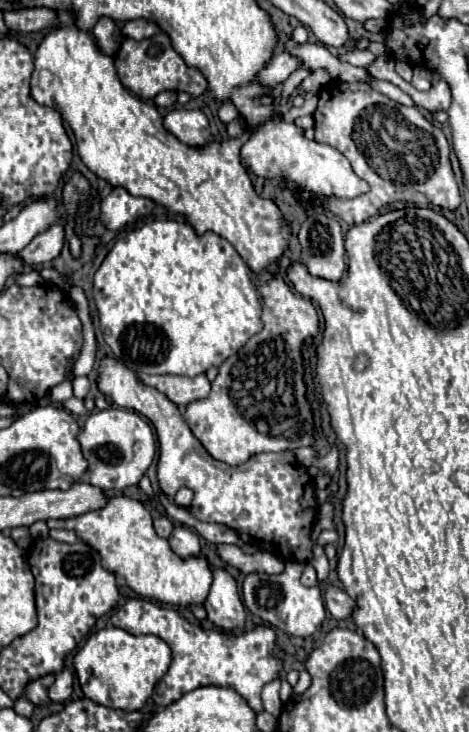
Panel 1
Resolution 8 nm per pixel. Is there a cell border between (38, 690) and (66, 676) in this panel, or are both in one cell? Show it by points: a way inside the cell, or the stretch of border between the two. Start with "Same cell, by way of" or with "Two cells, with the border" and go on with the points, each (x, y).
Two cells, with the border (52, 705), (49, 697), (49, 689), (55, 682), (55, 674)

